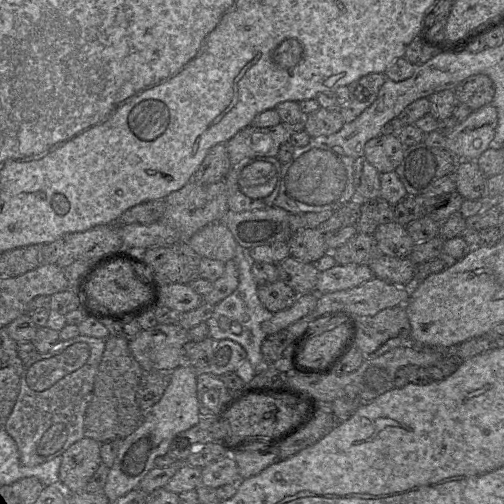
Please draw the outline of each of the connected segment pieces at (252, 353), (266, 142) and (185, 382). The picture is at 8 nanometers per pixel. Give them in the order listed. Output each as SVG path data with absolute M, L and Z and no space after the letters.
M238 246L236 263L239 270L239 284L236 290L227 298L214 306L213 314L206 322L209 327L209 337L215 341L232 340L240 344L247 353L247 360L236 370L236 374L245 384L249 384L255 374L264 369L264 359L261 346L266 338L262 324L269 320L274 313L267 310L258 297L259 285L252 274L253 259L250 251L241 251Z
M279 123L267 128L248 126L242 129L223 143L226 144L231 166L256 157L276 157L281 145L289 140L294 129L299 128L302 127Z
M183 363L170 373L170 383L162 398L146 411L140 426L132 434L121 440L111 440L118 441L118 454L114 464L110 467L107 481L103 488L103 493L107 496L110 503L138 488L147 473L156 467L156 458L168 453L172 439L178 433L188 430L198 424L200 420L201 415L197 395L197 372L187 363Z

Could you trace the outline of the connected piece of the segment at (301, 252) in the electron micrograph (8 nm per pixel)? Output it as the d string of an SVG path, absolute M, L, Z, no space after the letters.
M316 227L297 230L288 241L289 256L304 263L313 263L328 253L325 233Z

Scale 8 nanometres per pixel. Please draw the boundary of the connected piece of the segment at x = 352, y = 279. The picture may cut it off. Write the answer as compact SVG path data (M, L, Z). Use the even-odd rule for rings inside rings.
M336 264L318 273L315 293L325 294L357 287L374 277L367 264Z

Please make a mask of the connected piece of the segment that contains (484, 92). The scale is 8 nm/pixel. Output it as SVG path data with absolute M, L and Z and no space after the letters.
M475 74L460 82L454 93L459 104L465 104L471 110L478 110L493 102L495 85L488 75Z

